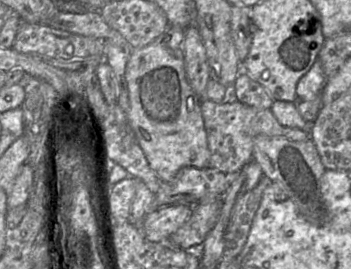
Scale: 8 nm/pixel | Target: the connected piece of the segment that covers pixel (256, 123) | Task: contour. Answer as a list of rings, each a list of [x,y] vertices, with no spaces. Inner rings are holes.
[[[206,98],[201,99],[200,107],[210,151],[210,167],[226,175],[236,175],[252,160],[254,139],[258,135],[285,137],[292,141],[305,141],[310,137],[310,126],[308,130],[283,126],[271,109],[258,109],[237,100],[217,103]]]

